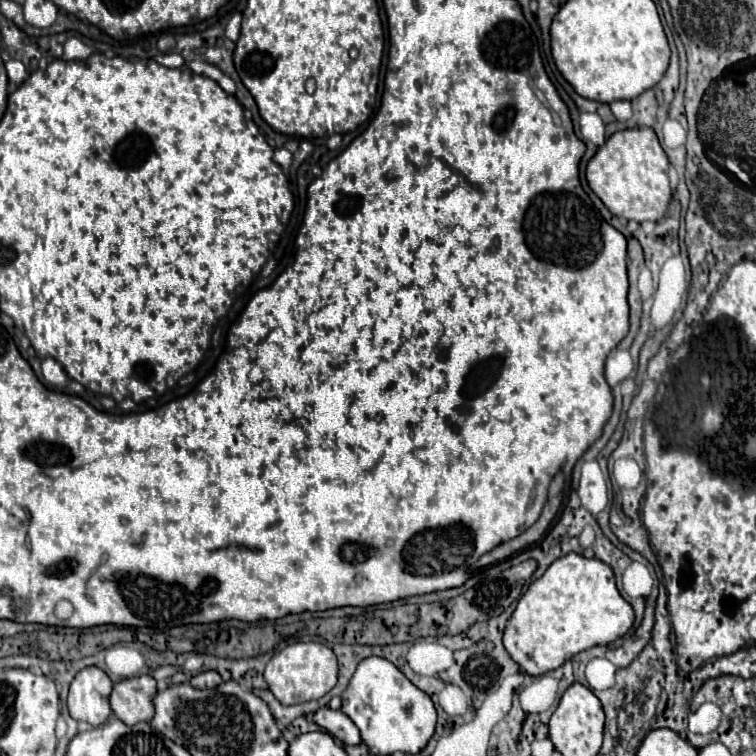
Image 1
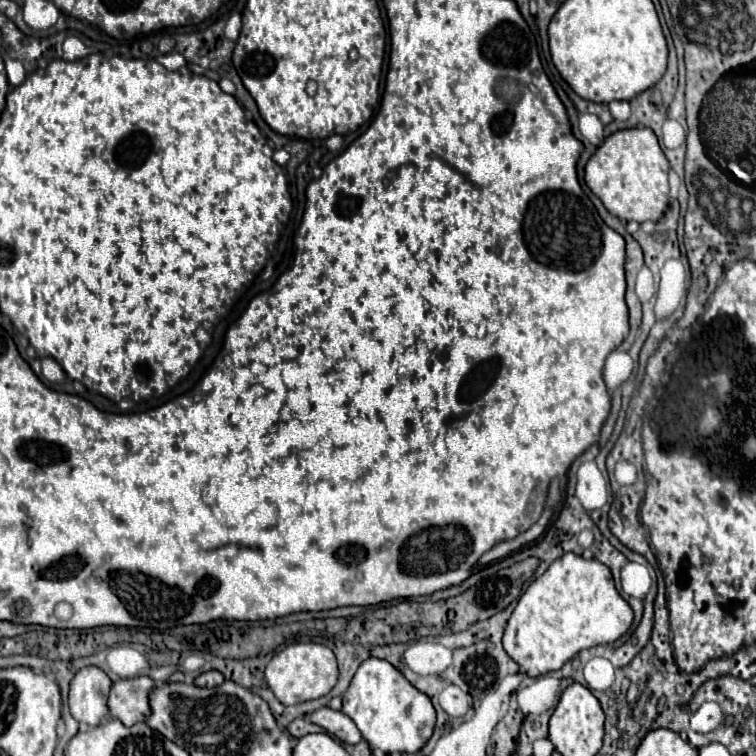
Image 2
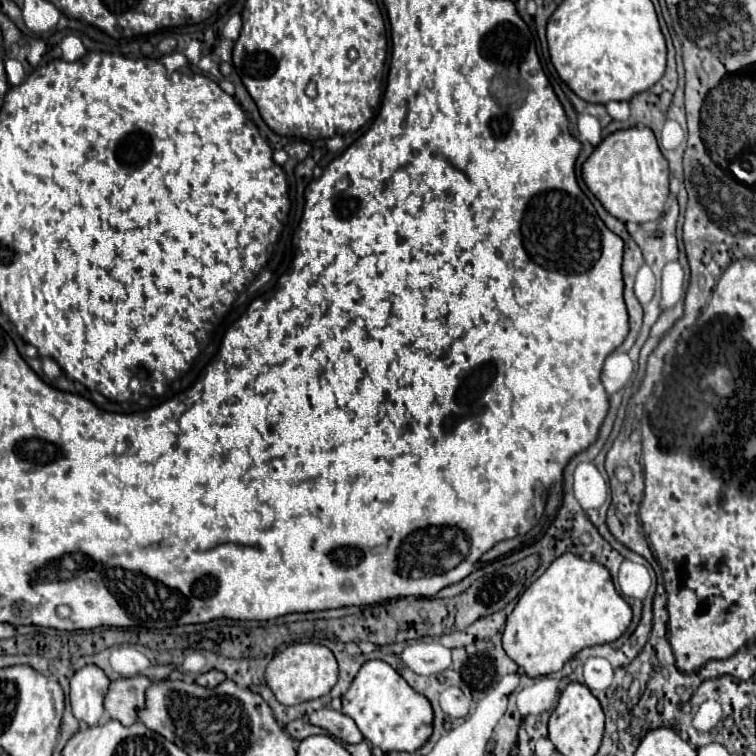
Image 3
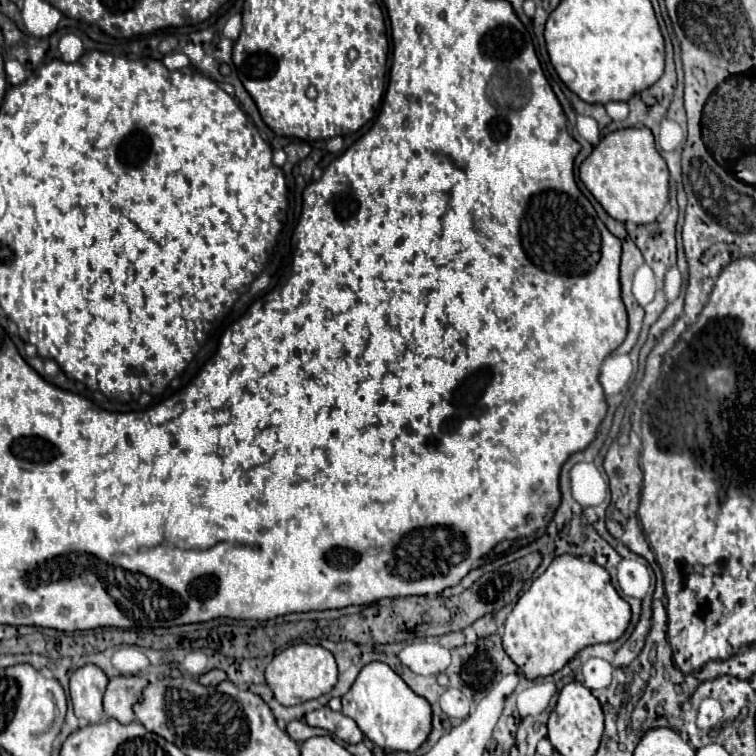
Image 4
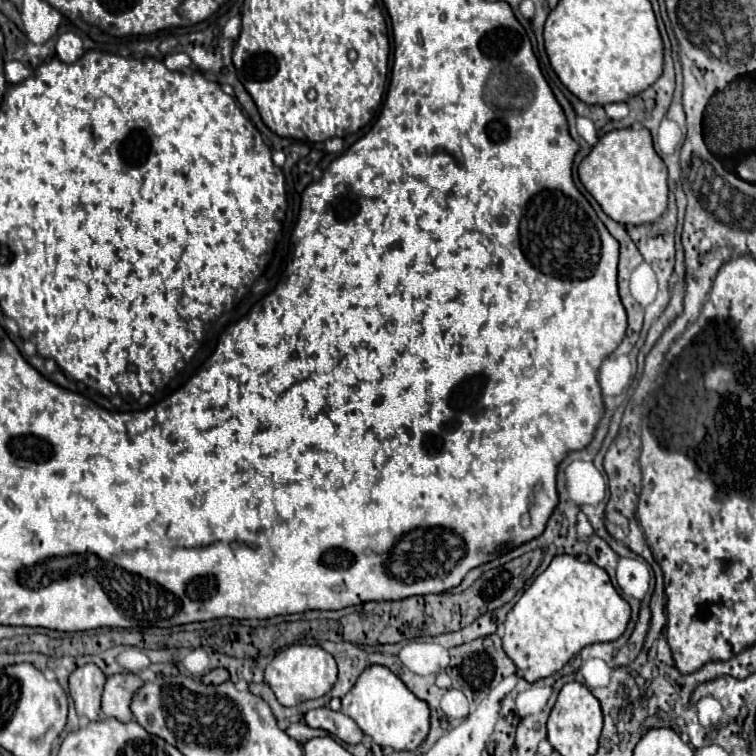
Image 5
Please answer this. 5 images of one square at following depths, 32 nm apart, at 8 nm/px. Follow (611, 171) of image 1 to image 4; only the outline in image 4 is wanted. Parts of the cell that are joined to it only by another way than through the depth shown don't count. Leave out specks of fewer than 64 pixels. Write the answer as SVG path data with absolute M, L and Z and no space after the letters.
M624 128L610 132L600 140L600 144L592 150L592 154L580 166L580 178L584 186L592 192L592 196L602 204L602 208L620 222L648 224L654 222L666 206L668 200L668 166L666 160L656 150L654 136L648 128Z

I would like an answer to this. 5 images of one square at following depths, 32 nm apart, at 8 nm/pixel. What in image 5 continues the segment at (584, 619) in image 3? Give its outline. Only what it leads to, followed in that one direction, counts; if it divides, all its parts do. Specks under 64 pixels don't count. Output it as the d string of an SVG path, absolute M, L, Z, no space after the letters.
M570 554L556 556L520 596L504 622L504 652L528 682L552 676L584 646L620 638L630 620L630 604L616 592L606 570Z

